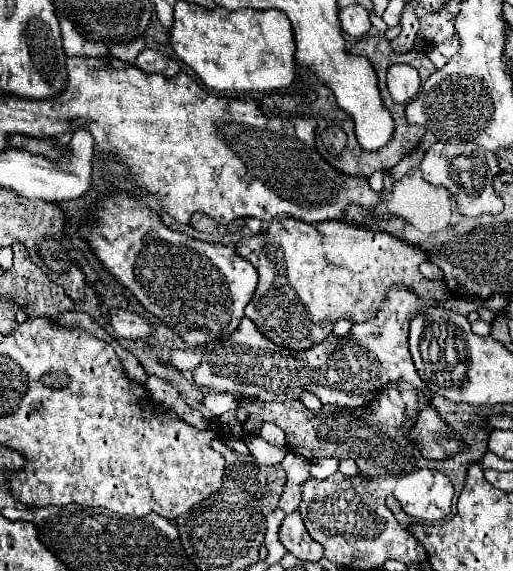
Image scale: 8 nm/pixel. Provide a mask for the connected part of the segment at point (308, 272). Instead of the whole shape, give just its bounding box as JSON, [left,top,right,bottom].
[235,217,451,349]

